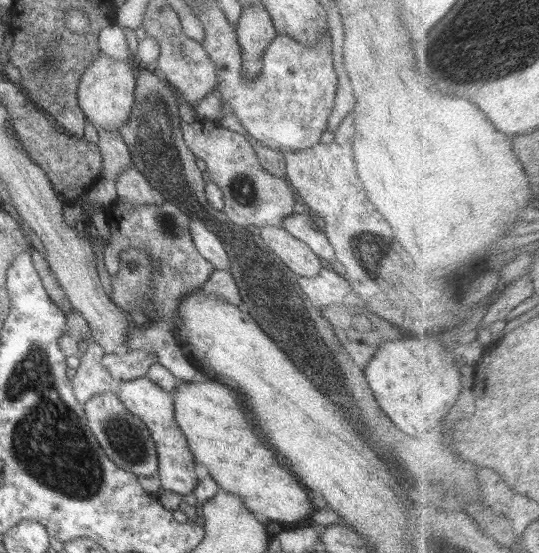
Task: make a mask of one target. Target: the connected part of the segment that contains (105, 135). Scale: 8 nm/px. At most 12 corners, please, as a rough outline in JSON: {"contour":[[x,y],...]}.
{"contour":[[117,129],[98,130],[105,178],[117,180],[135,166],[129,146]]}

